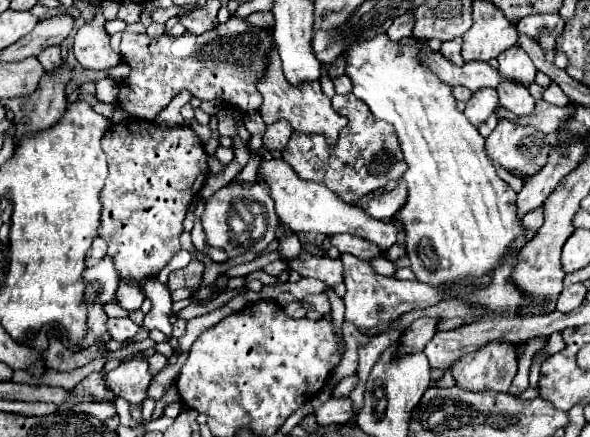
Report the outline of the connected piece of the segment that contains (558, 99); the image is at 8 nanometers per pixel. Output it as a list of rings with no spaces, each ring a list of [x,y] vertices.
[[[552,82],[546,90],[544,90],[544,100],[554,104],[554,106],[564,106],[568,104],[568,96],[560,90],[560,86],[556,82]]]

